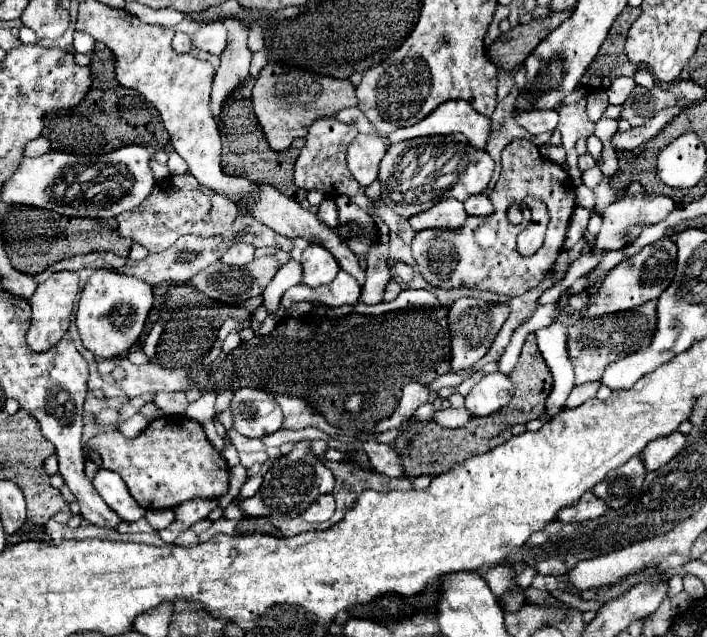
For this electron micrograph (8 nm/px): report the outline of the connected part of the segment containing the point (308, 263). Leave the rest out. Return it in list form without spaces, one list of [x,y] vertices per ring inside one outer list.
[[[309,245],[303,251],[301,265],[303,265],[303,283],[309,287],[325,285],[333,281],[335,275],[339,273],[339,265],[335,257],[321,245]]]

